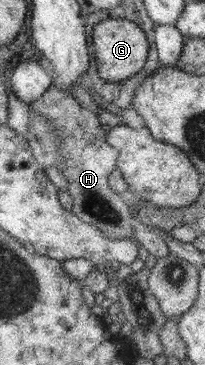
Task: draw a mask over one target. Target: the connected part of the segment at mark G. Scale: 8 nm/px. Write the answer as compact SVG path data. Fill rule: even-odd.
M110 17L99 21L92 31L92 45L98 74L108 83L123 82L137 75L148 60L148 38L138 24L128 19Z

